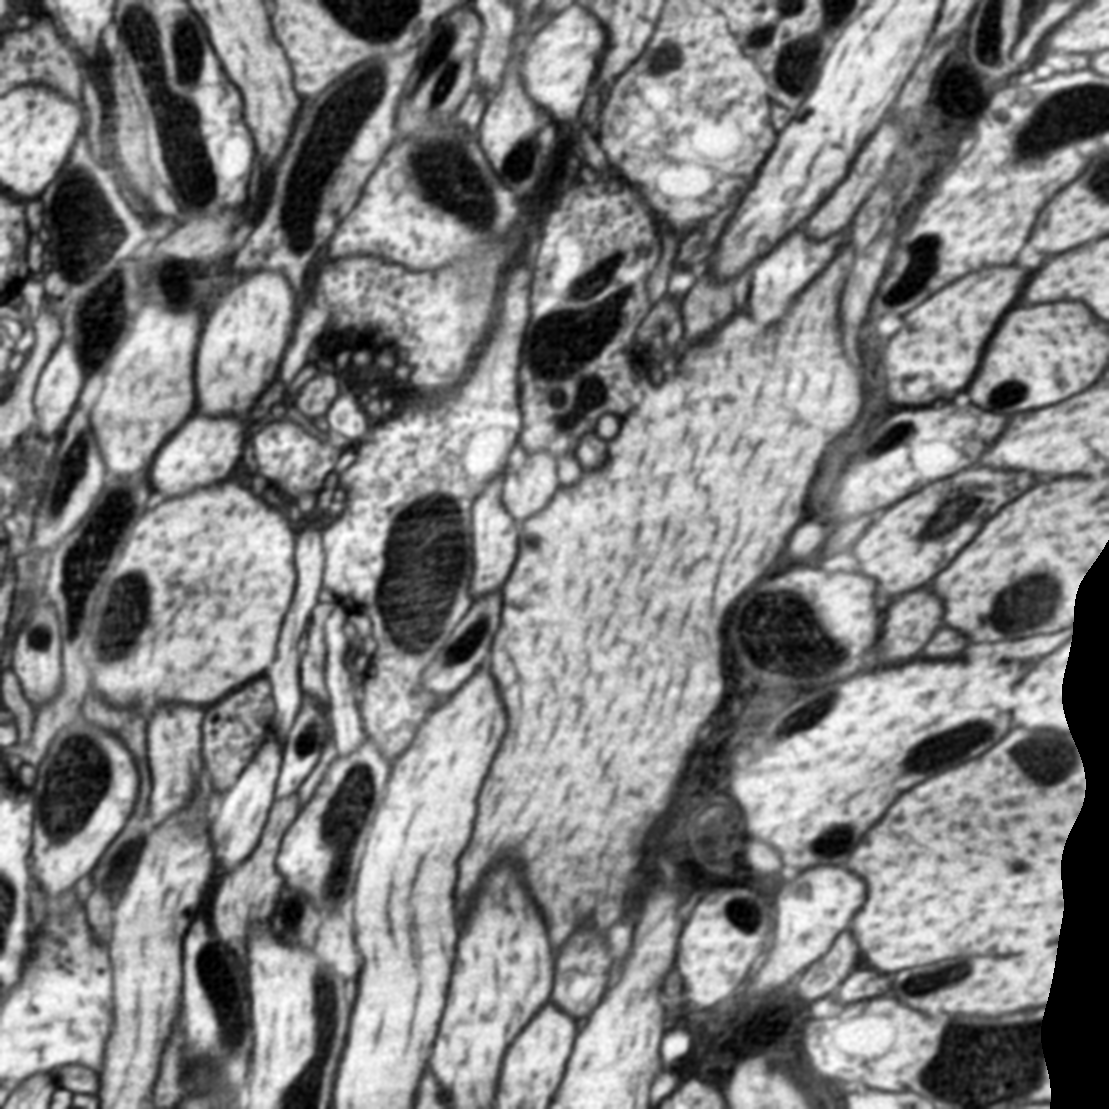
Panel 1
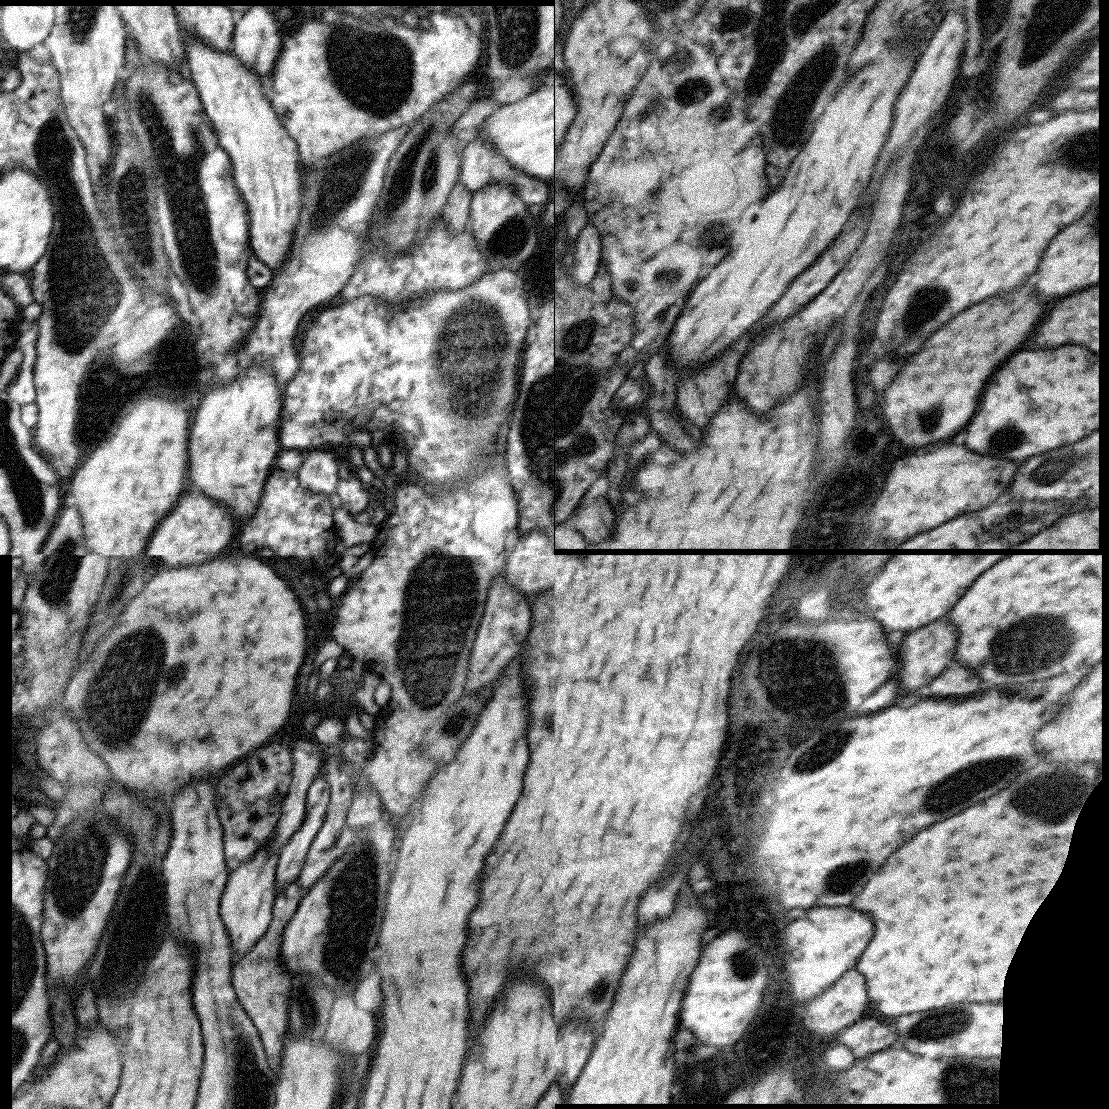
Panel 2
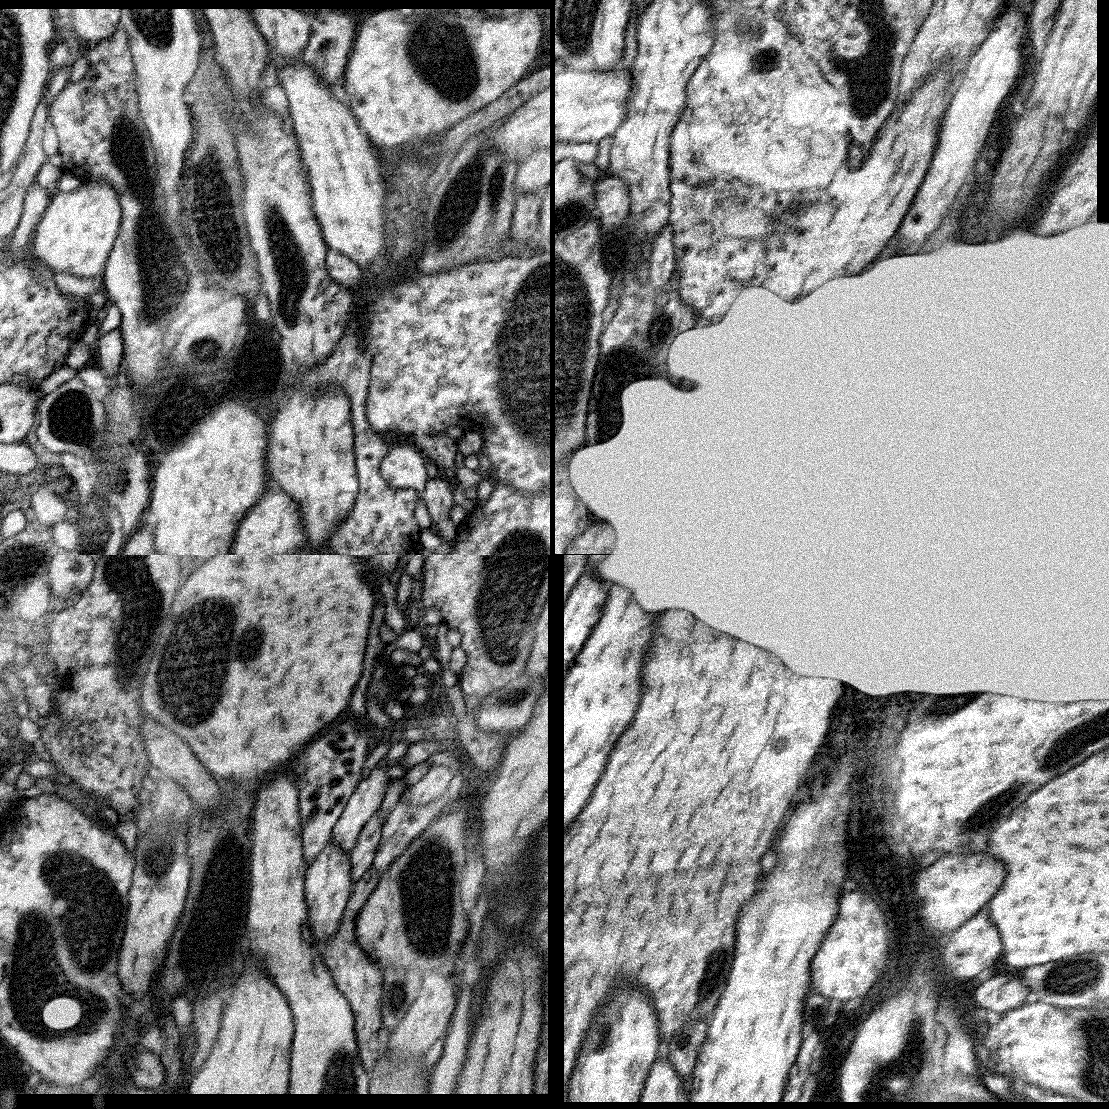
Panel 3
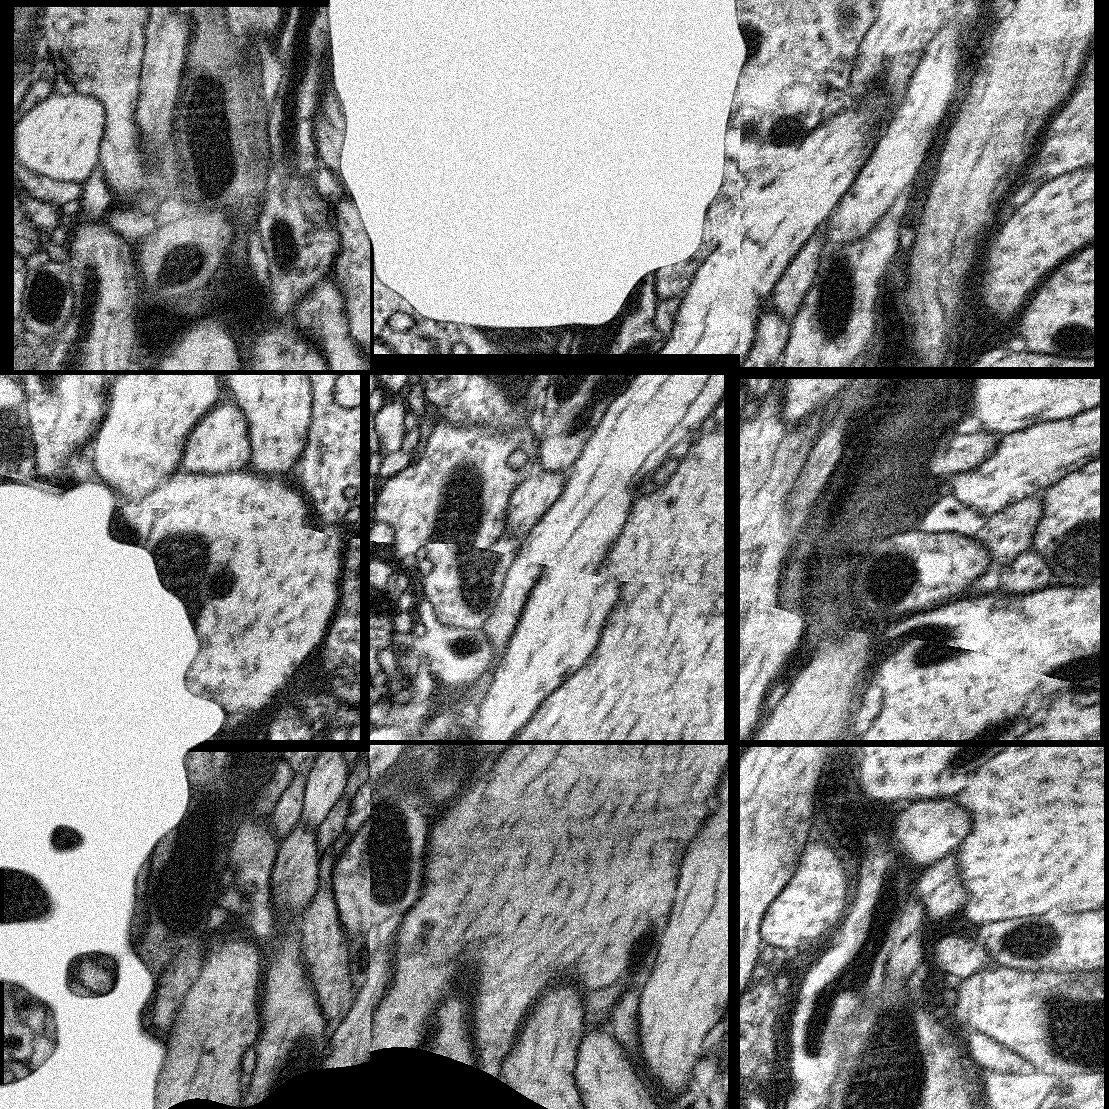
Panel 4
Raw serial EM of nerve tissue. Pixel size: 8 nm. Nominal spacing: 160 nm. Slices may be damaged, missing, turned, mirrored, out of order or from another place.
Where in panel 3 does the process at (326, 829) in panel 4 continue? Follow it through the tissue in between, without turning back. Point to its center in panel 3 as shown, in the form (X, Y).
(363, 859)

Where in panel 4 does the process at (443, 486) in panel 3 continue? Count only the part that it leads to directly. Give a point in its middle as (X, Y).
(390, 423)

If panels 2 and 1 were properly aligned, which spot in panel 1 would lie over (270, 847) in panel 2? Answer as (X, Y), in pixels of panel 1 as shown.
(257, 792)

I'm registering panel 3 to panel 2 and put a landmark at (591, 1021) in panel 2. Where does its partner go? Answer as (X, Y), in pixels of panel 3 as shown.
(711, 984)

